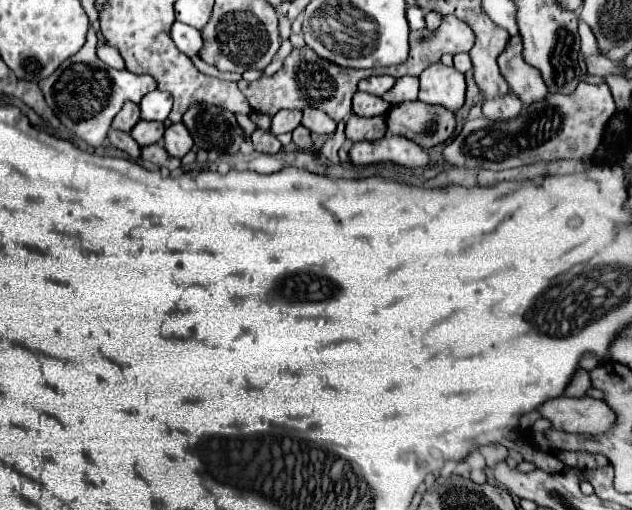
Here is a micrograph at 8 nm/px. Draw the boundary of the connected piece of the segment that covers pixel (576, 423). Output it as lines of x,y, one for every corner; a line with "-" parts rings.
554,398
544,402
538,412
552,422
556,430
570,434
602,436
616,424
616,414
604,400
594,398

